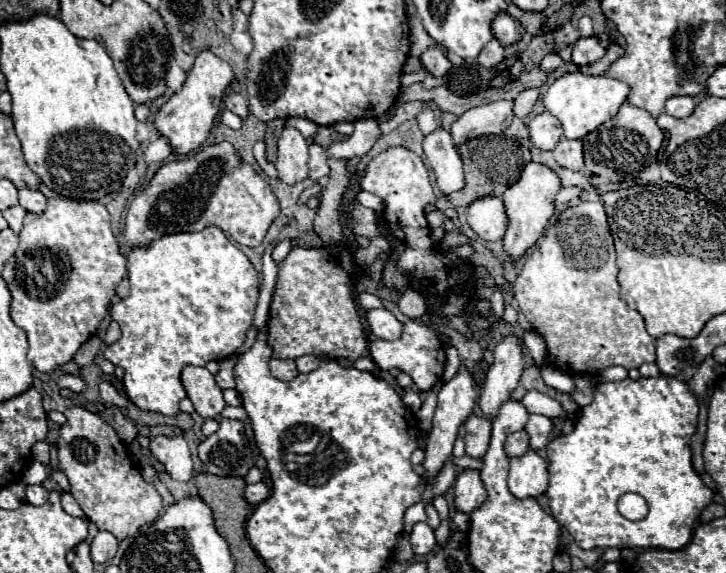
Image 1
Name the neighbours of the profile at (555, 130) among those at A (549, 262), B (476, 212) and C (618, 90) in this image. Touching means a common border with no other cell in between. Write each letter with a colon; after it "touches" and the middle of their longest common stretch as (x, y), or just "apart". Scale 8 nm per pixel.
A: apart
B: apart
C: touches (557, 119)

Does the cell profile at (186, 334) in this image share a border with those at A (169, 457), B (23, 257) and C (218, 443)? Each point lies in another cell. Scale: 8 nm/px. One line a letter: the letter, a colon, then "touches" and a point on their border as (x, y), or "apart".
A: apart
B: touches (126, 265)
C: apart

